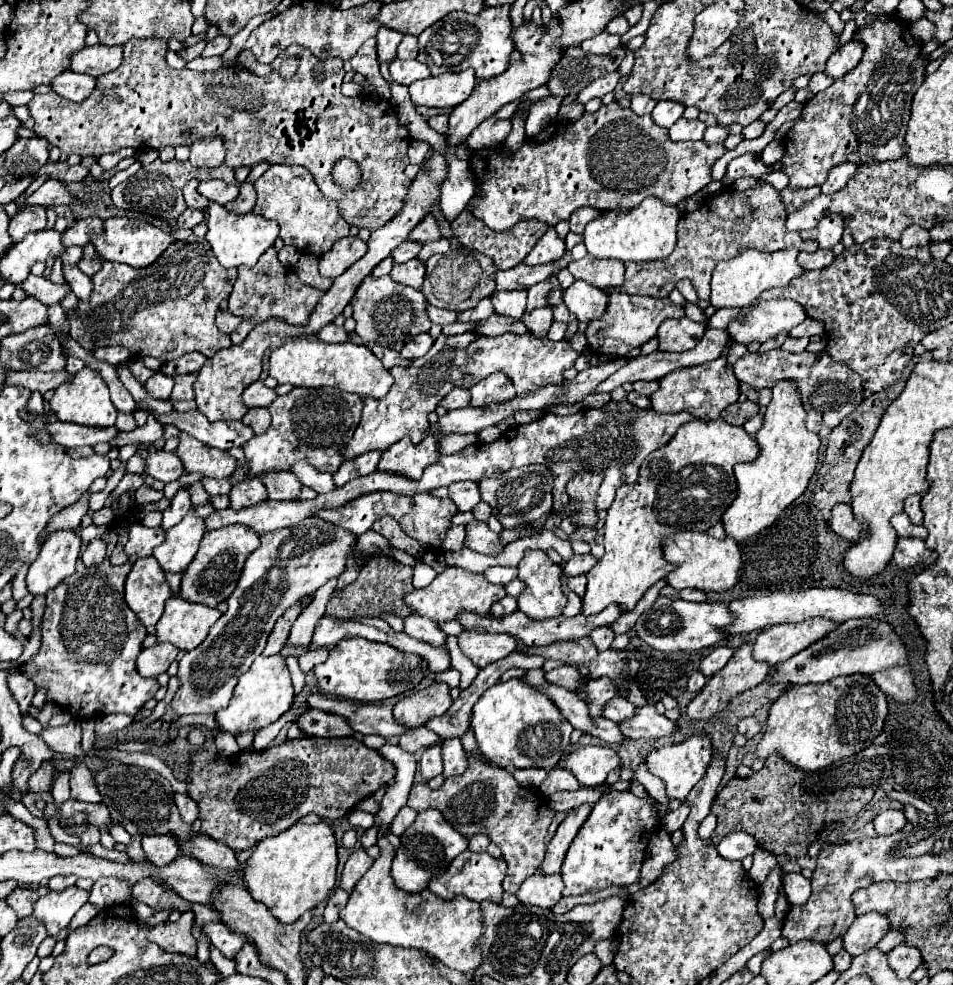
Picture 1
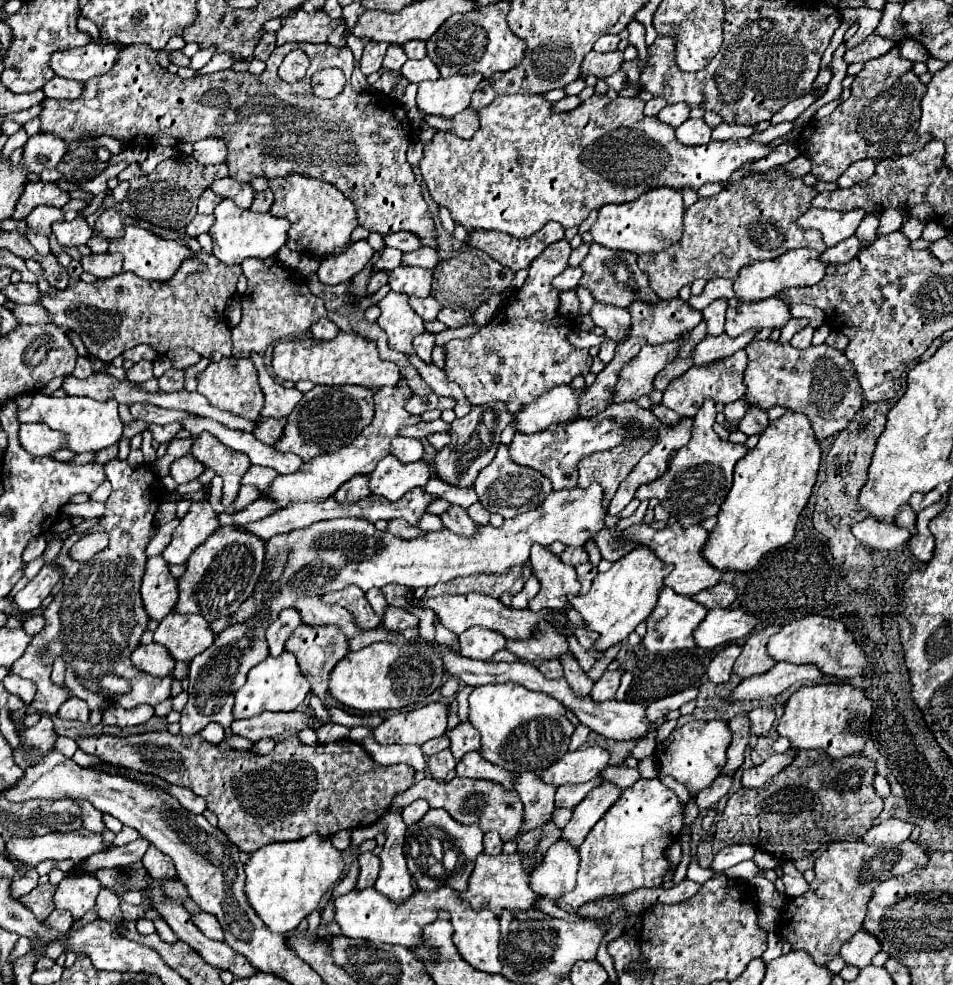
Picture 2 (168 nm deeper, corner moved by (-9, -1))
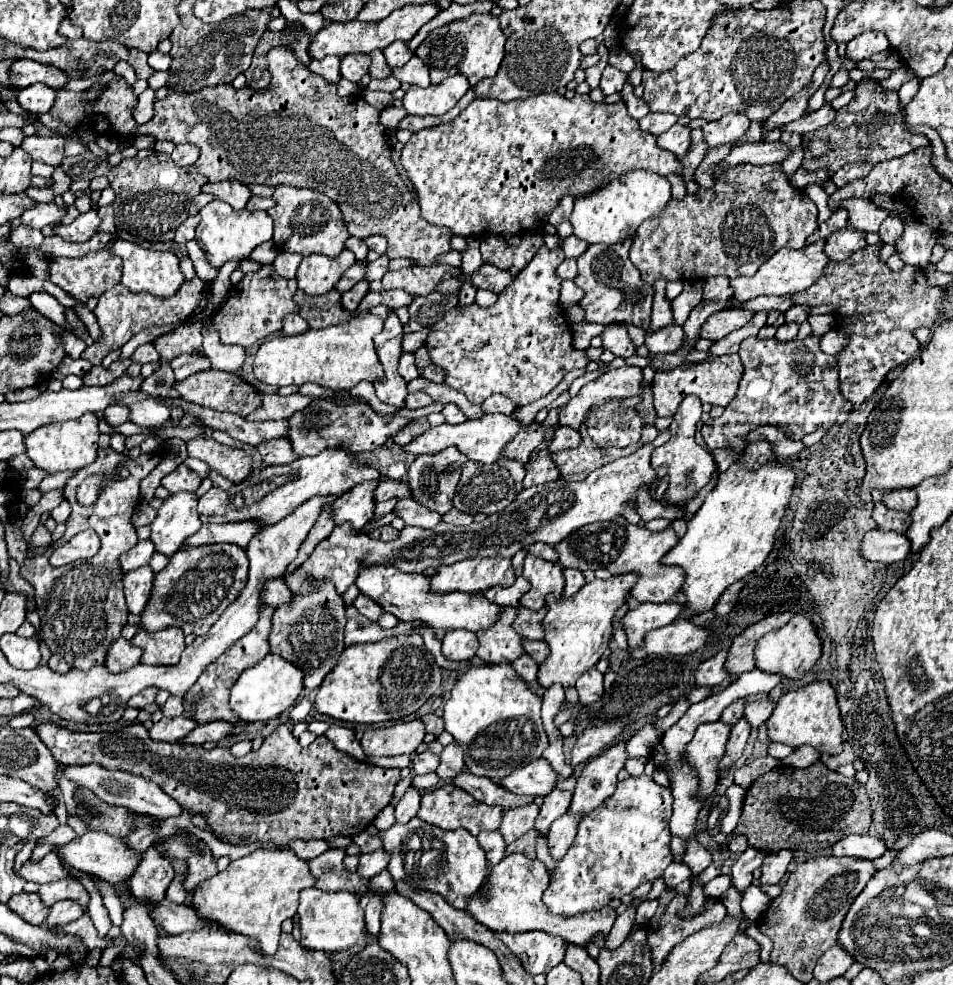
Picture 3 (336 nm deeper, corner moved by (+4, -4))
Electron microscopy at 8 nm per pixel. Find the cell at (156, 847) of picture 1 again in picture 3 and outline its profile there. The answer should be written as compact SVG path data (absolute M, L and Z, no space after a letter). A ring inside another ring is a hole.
M150 848L144 852L142 862L128 884L134 898L158 902L166 896L166 888L170 886L172 878L172 864L166 858L162 858L156 848Z

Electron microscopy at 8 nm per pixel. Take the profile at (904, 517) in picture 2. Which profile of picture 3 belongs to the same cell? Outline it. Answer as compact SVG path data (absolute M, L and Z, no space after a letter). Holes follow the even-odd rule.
M882 502L874 504L874 520L878 528L882 530L894 530L894 532L906 532L910 526L910 514L908 512L896 512L886 508Z

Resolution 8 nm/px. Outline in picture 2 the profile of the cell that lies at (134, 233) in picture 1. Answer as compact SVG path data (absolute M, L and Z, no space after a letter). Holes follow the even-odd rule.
M127 225L125 235L121 239L109 241L109 253L121 253L125 257L125 261L123 261L125 271L131 271L143 279L155 279L155 281L171 279L171 275L179 269L179 263L185 257L191 257L189 247L179 245L177 241L171 241L171 239L161 239L155 233L135 227L135 225Z

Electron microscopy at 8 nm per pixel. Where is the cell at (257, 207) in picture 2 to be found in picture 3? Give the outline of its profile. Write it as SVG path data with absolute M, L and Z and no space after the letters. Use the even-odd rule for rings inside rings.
M252 196L246 204L248 210L270 210L274 206L274 198L260 198L260 196Z

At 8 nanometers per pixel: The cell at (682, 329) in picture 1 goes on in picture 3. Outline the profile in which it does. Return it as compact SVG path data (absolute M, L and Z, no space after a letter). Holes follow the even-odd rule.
M624 366L618 370L610 370L600 378L588 382L574 398L558 414L558 426L568 426L578 430L584 422L586 414L608 400L624 400L640 394L642 370L634 366Z

